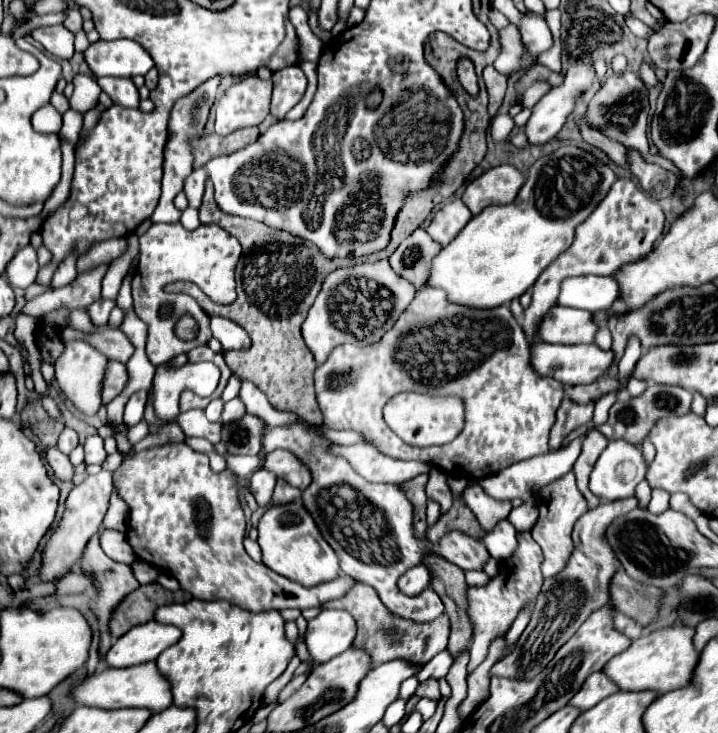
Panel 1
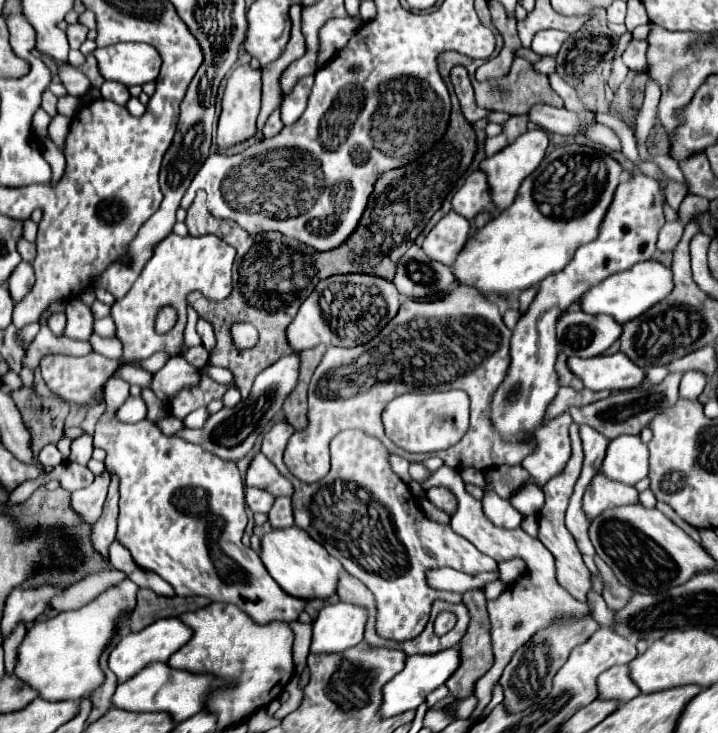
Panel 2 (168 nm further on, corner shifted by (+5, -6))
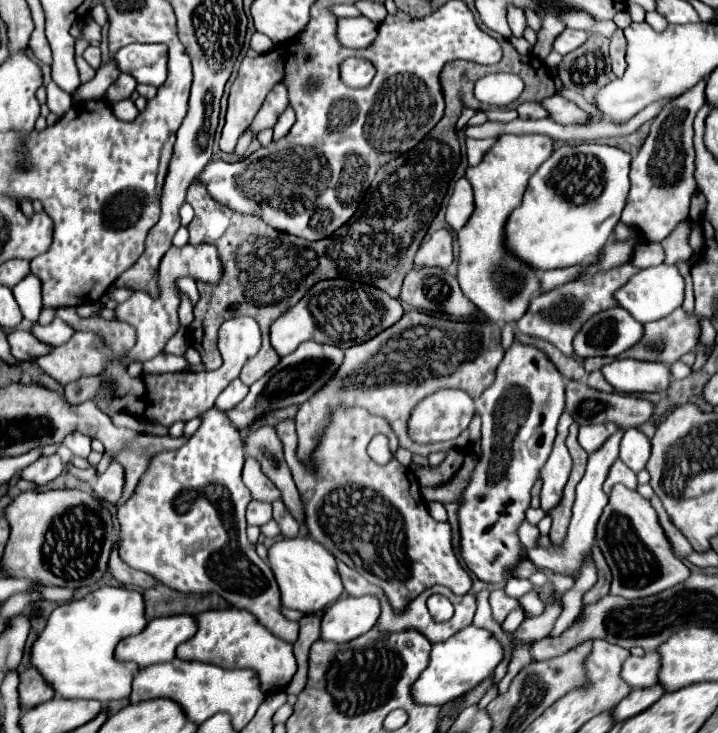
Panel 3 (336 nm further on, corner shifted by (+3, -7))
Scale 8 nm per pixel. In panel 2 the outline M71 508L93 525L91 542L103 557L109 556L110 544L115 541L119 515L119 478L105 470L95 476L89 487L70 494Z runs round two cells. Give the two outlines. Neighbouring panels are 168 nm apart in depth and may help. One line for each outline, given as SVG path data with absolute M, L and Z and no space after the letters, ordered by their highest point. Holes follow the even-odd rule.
M105 470L95 476L94 482L89 487L70 494L71 508L74 508L90 525L98 522L98 518L102 516L103 505L112 477L112 473Z
M112 477L107 497L103 505L102 516L93 524L91 542L103 557L109 556L110 544L115 541L117 517L119 515L119 478Z

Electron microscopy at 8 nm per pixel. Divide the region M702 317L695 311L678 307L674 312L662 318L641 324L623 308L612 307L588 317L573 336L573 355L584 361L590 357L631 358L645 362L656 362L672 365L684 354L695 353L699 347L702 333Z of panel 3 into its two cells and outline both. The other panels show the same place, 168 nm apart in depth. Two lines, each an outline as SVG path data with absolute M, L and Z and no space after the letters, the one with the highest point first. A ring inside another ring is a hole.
M619 307L608 308L588 317L588 320L582 323L576 335L573 336L573 355L582 361L593 356L618 358L619 354L627 351L636 344L637 340L640 340L642 333L643 325L637 322L629 312Z
M678 307L674 312L662 318L643 324L643 333L640 340L636 341L631 348L619 354L619 359L631 358L645 362L656 362L672 365L684 354L695 353L699 347L699 339L702 333L702 317L695 311Z

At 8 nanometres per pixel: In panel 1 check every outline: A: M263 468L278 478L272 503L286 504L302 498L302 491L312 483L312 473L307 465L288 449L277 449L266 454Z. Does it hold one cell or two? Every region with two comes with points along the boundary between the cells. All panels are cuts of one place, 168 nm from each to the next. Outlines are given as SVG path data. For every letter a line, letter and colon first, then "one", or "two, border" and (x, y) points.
A: two, border (278, 478), (284, 479), (301, 491)

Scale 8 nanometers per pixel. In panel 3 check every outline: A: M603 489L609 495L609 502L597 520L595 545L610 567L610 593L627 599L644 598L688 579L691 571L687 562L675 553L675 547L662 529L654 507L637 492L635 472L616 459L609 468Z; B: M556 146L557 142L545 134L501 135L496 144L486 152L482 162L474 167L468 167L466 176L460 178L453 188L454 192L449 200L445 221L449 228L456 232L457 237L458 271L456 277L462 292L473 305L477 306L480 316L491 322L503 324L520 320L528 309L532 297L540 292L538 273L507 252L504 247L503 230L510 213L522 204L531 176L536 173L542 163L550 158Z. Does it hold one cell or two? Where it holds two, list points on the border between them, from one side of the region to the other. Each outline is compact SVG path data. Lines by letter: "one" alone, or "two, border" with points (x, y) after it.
A: two, border (636, 491), (620, 483), (608, 494)
B: two, border (465, 177), (471, 185), (474, 208), (467, 222), (455, 231)

